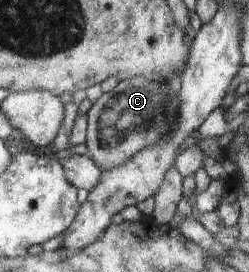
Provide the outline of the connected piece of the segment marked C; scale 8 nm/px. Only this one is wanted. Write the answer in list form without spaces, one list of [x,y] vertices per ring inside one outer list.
[[[140,78],[121,80],[118,86],[93,103],[88,111],[85,154],[102,171],[125,165],[142,150],[161,142],[176,130],[180,117],[179,95],[171,94],[164,80]]]

